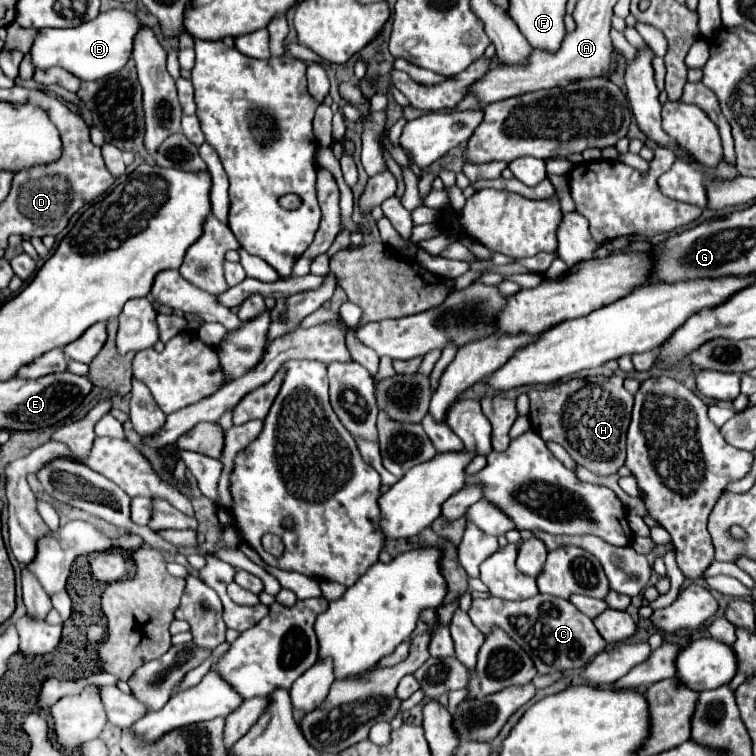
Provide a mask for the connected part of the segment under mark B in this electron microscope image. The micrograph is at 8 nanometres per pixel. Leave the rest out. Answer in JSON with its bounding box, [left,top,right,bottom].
[30,9,142,81]

